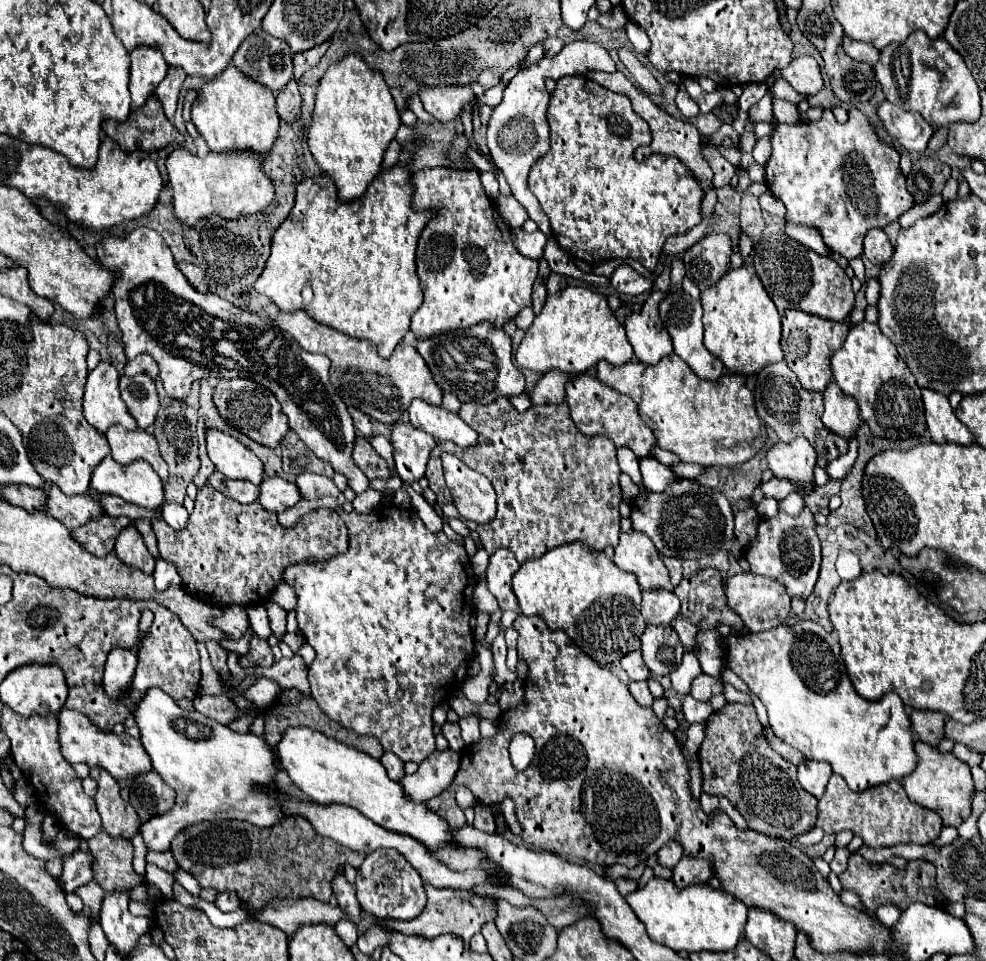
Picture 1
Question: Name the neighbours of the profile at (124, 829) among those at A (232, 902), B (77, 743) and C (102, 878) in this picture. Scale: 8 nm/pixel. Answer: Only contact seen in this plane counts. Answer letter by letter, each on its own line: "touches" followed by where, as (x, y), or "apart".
A: apart
B: touches (106, 771)
C: touches (114, 835)

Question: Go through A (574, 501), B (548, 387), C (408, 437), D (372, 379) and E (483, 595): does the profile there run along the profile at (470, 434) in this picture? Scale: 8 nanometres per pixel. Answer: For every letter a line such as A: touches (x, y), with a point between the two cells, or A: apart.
A: touches (456, 443)
B: apart
C: touches (423, 430)
D: touches (424, 400)
E: apart

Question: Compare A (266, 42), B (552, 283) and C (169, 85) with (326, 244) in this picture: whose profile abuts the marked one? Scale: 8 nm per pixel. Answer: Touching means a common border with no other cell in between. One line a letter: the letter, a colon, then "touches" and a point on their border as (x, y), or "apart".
A: apart
B: apart
C: apart

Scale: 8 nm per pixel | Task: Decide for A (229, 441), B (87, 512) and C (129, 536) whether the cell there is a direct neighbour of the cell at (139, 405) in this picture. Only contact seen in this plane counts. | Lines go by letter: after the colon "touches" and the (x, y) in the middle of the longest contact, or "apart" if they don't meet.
A: apart
B: apart
C: apart

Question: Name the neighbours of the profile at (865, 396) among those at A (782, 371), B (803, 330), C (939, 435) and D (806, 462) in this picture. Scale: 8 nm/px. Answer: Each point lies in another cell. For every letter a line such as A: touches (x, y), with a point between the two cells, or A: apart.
A: apart
B: touches (835, 351)
C: touches (924, 408)
D: apart

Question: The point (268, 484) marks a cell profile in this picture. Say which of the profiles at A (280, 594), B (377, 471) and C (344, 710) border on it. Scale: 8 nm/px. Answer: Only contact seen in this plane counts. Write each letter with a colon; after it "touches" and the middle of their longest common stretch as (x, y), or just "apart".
A: apart
B: apart
C: touches (290, 507)

